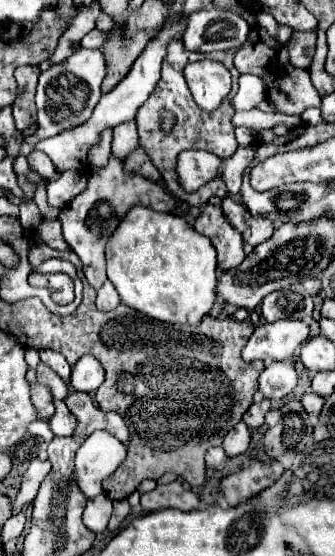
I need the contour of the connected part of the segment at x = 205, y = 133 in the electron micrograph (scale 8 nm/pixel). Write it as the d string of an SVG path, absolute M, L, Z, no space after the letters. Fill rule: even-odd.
M174 40L170 42L168 46L168 54L164 58L164 64L162 64L162 78L160 82L156 84L152 96L140 106L138 114L136 114L136 122L138 122L138 136L140 136L140 144L146 148L148 156L152 158L152 162L156 164L158 172L162 174L162 180L166 184L166 188L170 190L170 194L182 202L188 202L190 206L202 206L208 202L210 196L218 196L218 198L226 198L228 196L228 190L224 186L222 180L212 180L208 184L204 184L200 190L196 192L184 192L180 186L178 186L178 180L176 180L176 156L182 152L182 150L188 150L188 148L200 148L200 150L208 150L212 154L218 154L220 158L228 158L236 152L238 148L238 142L234 138L234 126L230 124L230 118L234 116L234 108L230 106L230 96L226 98L226 104L220 104L220 108L216 108L214 112L204 112L202 108L198 108L198 104L192 100L192 94L188 90L188 86L184 86L184 66L188 62L194 62L194 60L202 60L202 58L208 58L208 60L218 60L218 62L232 62L232 54L226 54L226 52L210 52L210 54L196 54L196 52L188 52L184 48L184 44L180 40ZM160 110L170 110L174 116L176 116L176 126L170 134L164 134L160 130Z

